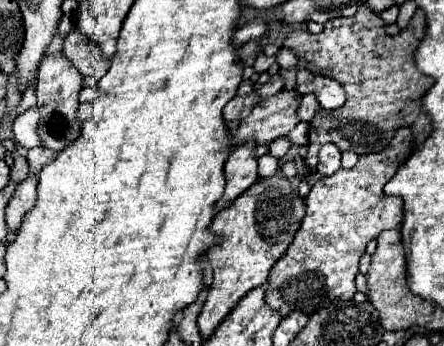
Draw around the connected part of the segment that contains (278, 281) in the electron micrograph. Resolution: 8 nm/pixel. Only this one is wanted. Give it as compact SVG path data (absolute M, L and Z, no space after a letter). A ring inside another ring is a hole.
M409 128L397 130L395 138L391 140L389 148L379 152L379 154L367 154L361 156L357 166L353 170L337 170L337 174L327 176L319 180L309 196L305 196L305 206L307 214L301 222L299 232L295 234L293 244L285 252L285 256L273 266L271 276L269 276L269 290L265 294L267 304L277 310L281 316L291 314L293 310L299 310L303 314L313 314L325 306L333 306L335 302L347 302L355 296L355 276L359 274L359 260L365 254L367 244L377 238L383 230L387 228L399 228L403 222L403 202L397 196L385 196L383 186L393 178L395 170L409 158L409 154L415 150L413 144L413 134Z

